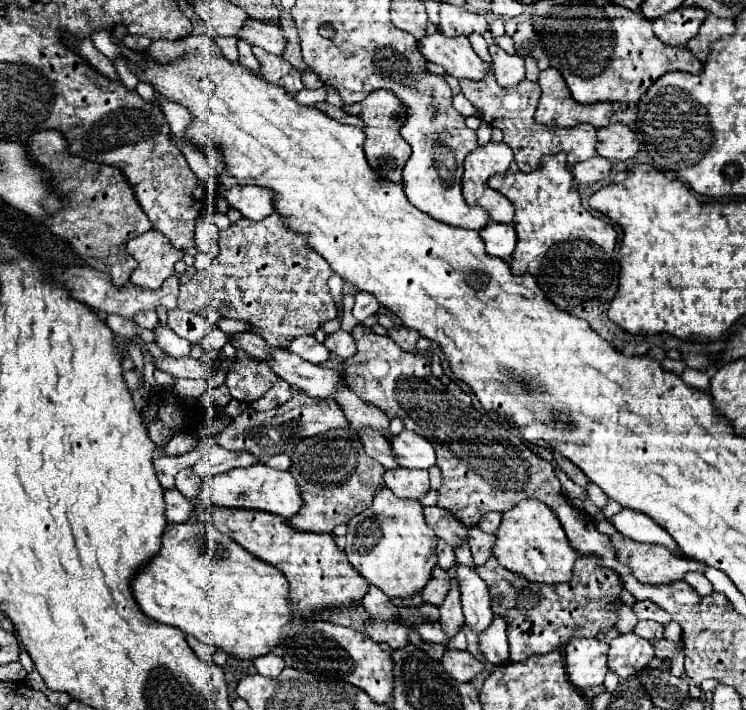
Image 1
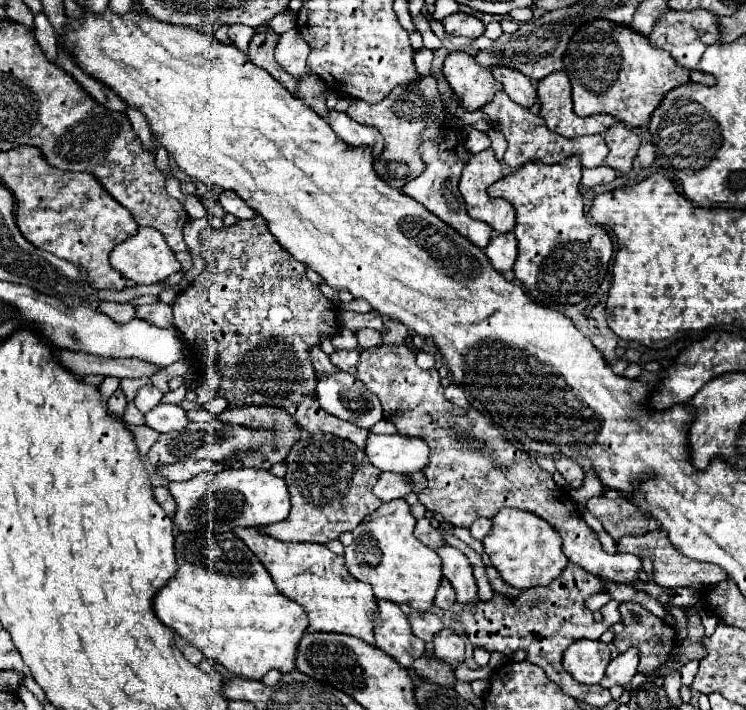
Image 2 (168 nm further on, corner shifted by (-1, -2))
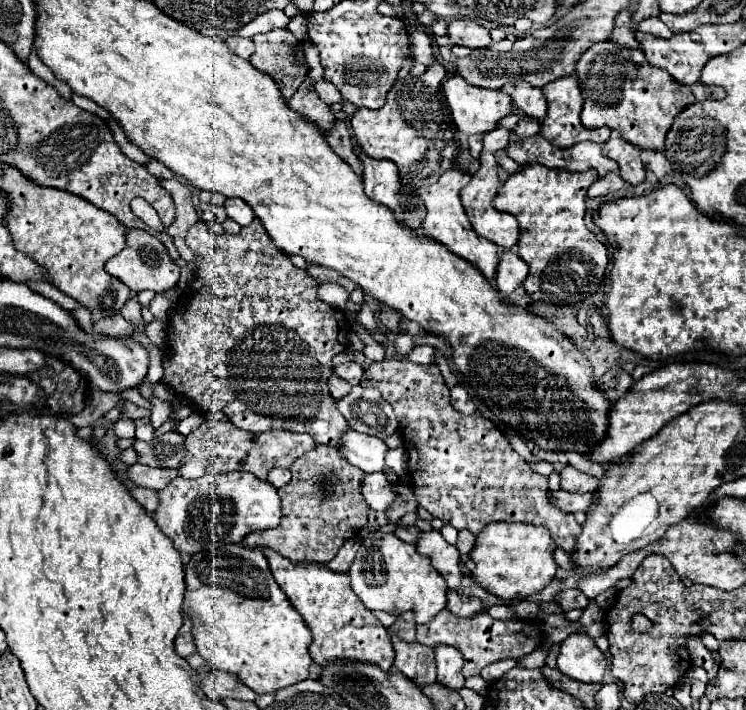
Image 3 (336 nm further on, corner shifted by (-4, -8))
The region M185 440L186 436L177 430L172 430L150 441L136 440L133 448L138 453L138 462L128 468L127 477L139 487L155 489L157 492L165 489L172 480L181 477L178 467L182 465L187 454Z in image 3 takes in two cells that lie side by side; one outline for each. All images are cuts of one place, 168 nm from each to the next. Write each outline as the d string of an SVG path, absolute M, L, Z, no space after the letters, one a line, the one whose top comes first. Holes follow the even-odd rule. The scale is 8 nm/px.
M177 430L155 437L150 441L136 440L133 448L137 454L137 463L149 467L173 468L182 465L187 451L186 436Z
M134 463L128 468L127 477L139 487L155 489L158 492L170 485L172 480L181 477L181 474L178 467L176 469L158 468Z

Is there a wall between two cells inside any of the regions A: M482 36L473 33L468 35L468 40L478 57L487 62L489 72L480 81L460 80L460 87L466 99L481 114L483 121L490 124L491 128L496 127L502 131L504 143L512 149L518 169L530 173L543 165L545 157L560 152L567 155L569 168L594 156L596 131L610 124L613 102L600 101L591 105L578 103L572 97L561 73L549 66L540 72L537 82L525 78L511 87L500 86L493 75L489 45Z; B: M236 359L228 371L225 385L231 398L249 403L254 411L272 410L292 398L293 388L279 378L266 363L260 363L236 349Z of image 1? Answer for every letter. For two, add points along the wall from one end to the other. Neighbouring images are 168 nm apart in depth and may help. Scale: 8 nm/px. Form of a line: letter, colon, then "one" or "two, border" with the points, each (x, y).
A: two, border (537, 81), (540, 94), (533, 117), (539, 123), (563, 127), (585, 121), (596, 130)
B: two, border (278, 377), (261, 396), (250, 404)

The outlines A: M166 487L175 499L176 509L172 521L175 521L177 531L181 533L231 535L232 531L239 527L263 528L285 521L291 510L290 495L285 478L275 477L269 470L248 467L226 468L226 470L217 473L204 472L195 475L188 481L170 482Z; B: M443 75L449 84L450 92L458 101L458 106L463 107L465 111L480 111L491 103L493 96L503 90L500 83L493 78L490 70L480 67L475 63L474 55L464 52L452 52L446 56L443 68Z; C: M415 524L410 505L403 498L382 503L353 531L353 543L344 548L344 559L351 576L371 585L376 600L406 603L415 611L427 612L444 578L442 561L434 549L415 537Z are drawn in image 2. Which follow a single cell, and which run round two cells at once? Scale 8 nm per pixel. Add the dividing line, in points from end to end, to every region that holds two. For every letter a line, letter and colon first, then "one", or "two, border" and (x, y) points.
A: one
B: one
C: one

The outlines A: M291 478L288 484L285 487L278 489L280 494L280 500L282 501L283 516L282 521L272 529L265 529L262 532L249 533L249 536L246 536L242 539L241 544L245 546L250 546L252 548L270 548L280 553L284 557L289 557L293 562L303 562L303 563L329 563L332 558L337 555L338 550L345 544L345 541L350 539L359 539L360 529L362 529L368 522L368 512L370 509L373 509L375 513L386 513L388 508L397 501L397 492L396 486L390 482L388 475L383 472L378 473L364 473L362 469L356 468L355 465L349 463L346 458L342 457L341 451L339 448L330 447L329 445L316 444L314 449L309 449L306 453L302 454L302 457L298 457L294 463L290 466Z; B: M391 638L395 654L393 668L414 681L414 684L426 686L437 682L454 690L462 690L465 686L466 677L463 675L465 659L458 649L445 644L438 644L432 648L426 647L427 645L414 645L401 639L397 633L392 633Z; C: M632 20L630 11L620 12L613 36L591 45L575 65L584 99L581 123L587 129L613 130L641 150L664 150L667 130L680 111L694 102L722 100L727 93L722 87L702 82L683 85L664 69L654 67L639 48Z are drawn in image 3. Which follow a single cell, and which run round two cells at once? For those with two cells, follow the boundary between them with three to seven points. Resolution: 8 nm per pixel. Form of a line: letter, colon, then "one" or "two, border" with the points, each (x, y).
A: two, border (367, 474), (362, 479), (360, 489), (365, 502), (371, 508)
B: two, border (431, 648), (436, 665), (437, 681)
C: two, border (609, 40), (622, 47), (638, 48)

